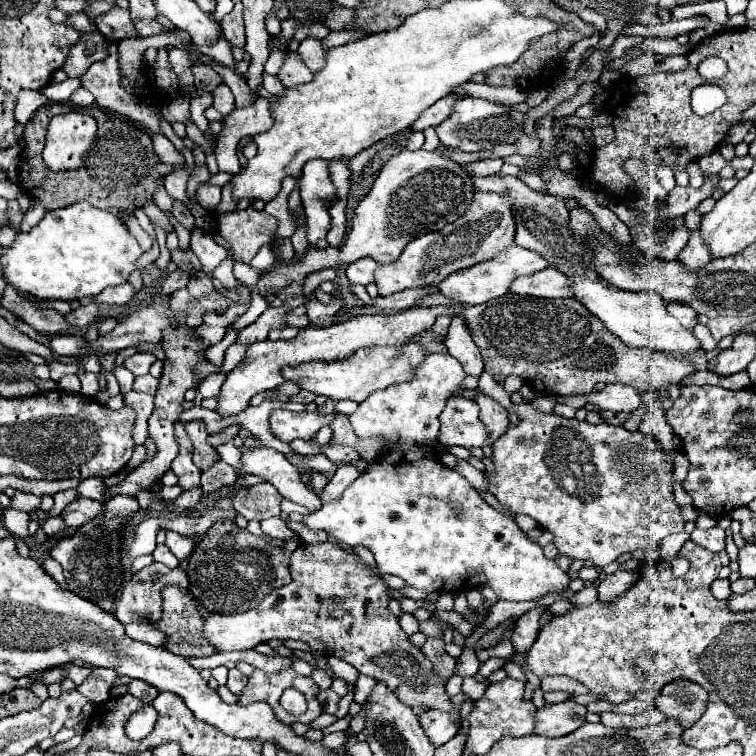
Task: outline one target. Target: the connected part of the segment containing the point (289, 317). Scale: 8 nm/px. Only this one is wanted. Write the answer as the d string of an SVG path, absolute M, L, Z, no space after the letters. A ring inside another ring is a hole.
M305 306L295 307L291 313L285 313L285 321L287 321L287 325L297 325L299 329L307 327L309 325L309 319L307 319Z

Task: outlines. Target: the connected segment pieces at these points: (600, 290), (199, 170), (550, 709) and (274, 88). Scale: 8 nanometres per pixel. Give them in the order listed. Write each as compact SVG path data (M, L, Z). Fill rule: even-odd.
M569 275L569 283L571 283L571 293L575 295L575 299L579 299L595 317L603 321L603 325L615 337L619 337L629 347L657 349L657 351L673 353L673 355L695 353L701 347L699 341L693 337L693 333L683 329L681 323L667 313L665 301L659 299L659 295L655 293L631 293L623 289L613 289L599 281L591 281L583 275Z
M203 165L203 167L195 167L193 173L191 173L191 179L187 181L187 193L193 195L195 189L197 189L201 183L207 181L207 177L209 177L209 173L207 173L207 165Z
M573 701L545 705L535 715L535 733L545 737L563 737L585 723L585 707Z
M263 75L263 87L271 93L271 95L275 95L275 97L281 97L283 93L285 93L285 87L281 85L281 81L277 79L277 77L273 77L273 75Z

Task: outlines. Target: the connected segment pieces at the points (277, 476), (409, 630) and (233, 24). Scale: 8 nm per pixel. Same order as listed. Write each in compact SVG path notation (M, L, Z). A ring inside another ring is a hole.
M257 447L257 449L241 449L241 467L239 475L261 475L265 481L275 485L275 489L289 501L305 505L311 511L321 507L321 501L315 493L311 493L299 477L299 471L287 461L287 457L275 449Z
M402 613L398 617L401 629L407 633L407 635L413 635L413 633L419 632L419 622L412 613Z
M235 3L235 9L221 19L223 35L231 45L243 45L245 43L245 29L243 29L243 11L241 3Z

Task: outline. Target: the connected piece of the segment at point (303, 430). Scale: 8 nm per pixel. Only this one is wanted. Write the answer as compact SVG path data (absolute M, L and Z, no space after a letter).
M275 409L271 413L271 433L289 443L293 439L311 439L321 427L331 425L331 419L335 419L337 413L321 415L319 411L285 411L285 409Z

